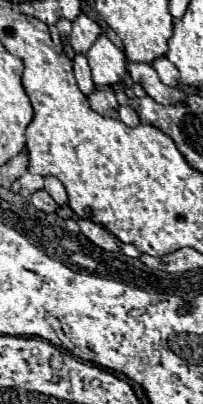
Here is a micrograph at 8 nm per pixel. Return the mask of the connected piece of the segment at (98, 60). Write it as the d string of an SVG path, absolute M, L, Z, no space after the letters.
M104 33L96 39L86 57L92 69L92 81L96 85L112 85L128 77L124 53Z

